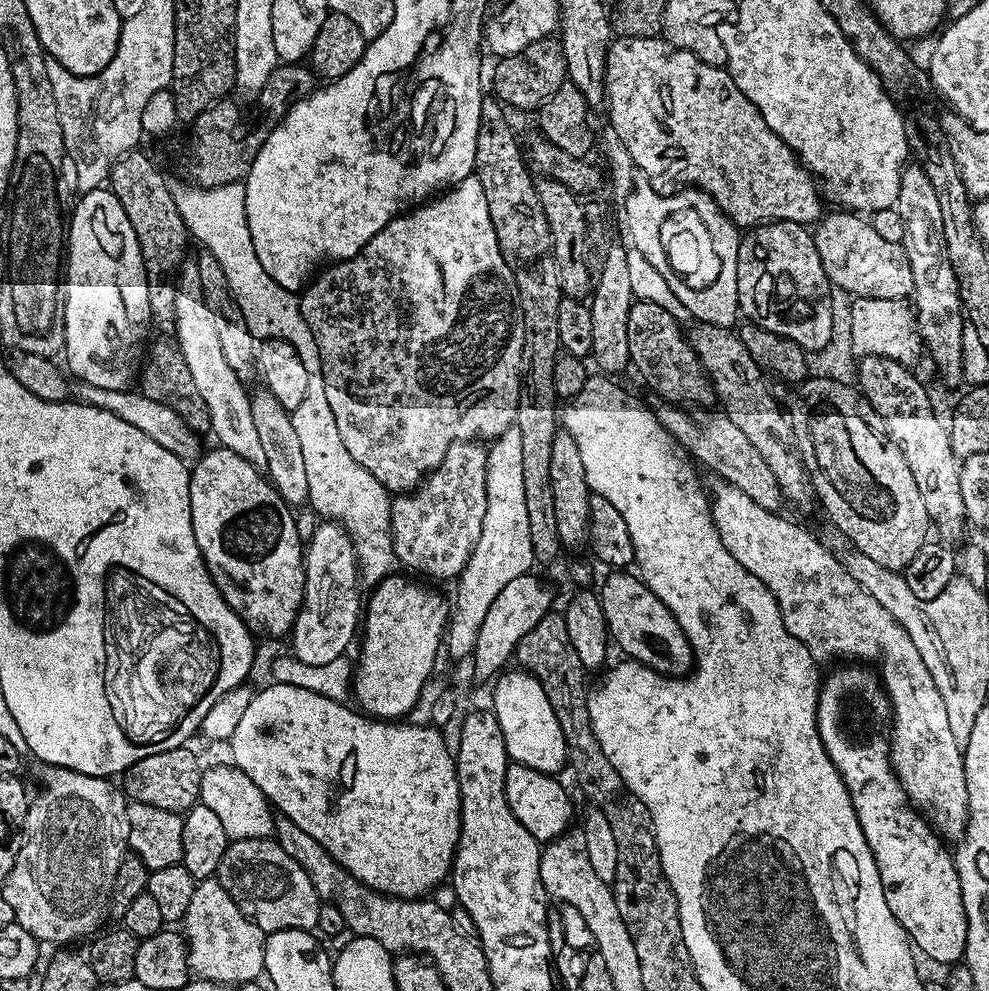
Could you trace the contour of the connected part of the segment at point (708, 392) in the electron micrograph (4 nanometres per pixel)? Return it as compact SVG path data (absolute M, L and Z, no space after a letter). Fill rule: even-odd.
M635 301L626 322L626 338L630 349L630 362L644 378L647 386L665 403L711 407L715 403L715 392L704 372L700 359L694 354L691 341L685 331L662 308L650 302Z

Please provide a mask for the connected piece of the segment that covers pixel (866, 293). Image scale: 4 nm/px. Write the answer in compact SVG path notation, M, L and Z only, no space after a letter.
M832 210L829 214L821 215L818 223L814 228L814 239L816 242L816 249L818 250L818 258L822 260L822 270L828 275L829 285L833 289L841 288L844 292L853 292L853 297L861 300L904 300L905 298L911 297L912 287L914 286L914 274L910 274L910 262L906 258L906 250L903 244L895 244L890 242L887 238L881 238L879 234L874 231L874 226L869 222L863 215L857 214L851 210Z

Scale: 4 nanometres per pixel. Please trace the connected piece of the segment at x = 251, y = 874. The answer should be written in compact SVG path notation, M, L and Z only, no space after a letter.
M246 838L245 840L233 840L228 845L226 854L222 854L222 862L218 862L218 870L215 879L234 898L238 910L246 914L264 933L277 932L278 930L302 930L307 932L316 928L318 914L322 907L322 901L310 883L310 878L286 850L277 844L272 838Z

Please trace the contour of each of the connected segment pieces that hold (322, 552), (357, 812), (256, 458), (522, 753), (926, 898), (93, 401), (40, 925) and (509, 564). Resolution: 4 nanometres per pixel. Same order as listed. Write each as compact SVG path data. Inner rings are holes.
M320 522L312 532L312 537L306 540L306 555L304 557L304 601L300 613L296 615L296 625L291 630L291 655L306 666L326 666L326 662L334 662L334 658L345 655L348 647L358 636L358 625L362 620L362 596L360 600L360 566L356 562L356 547L352 545L352 537L341 524L335 522Z
M269 683L269 688L257 691L253 695L250 706L246 706L246 714L242 714L238 722L238 730L234 730L230 747L232 747L231 763L244 771L246 778L262 790L269 805L283 819L294 822L298 830L306 830L314 842L318 842L344 867L358 882L376 892L384 892L388 896L401 896L404 900L424 898L449 879L452 871L452 860L456 856L456 848L460 845L460 783L456 773L456 758L453 749L444 741L445 733L435 726L424 724L404 724L408 722L389 722L377 720L355 707L347 708L347 703L331 700L322 694L314 694L314 690L302 690L302 686Z
M195 262L185 263L178 272L175 332L175 343L190 370L190 378L194 378L198 398L202 398L210 414L210 432L211 435L216 435L215 443L226 450L234 450L238 458L246 458L246 462L250 462L255 468L266 469L266 454L262 454L258 430L254 427L254 417L250 414L252 398L249 389L244 389L247 388L245 381L240 380L238 374L234 374L234 370L230 370L230 365L226 363L226 354L218 338L218 329L214 327L214 318L202 298L202 286Z
M523 670L508 671L501 671L494 680L496 689L492 692L490 710L496 715L496 721L502 730L502 742L504 749L508 751L509 761L528 766L531 770L560 774L560 771L568 764L568 747L566 738L562 734L562 726L558 726L558 714L554 714L554 706L550 706L550 698L546 698L546 690L542 682L538 682L538 678L534 678L529 672Z
M868 666L844 667L848 668L836 668L829 676L825 675L820 686L816 725L822 738L822 746L826 746L826 754L830 754L830 760L834 762L842 782L846 782L848 787L854 810L858 814L858 822L862 826L862 834L866 834L866 842L876 859L878 874L882 878L886 894L886 906L890 906L894 918L898 918L898 922L906 930L917 953L925 952L934 963L944 964L943 966L961 963L966 950L968 923L953 853L944 849L945 841L937 836L935 828L912 807L906 790L902 790L892 770L890 740L886 735L885 724L890 705L879 675Z
M80 382L75 385L74 396L79 403L89 404L98 410L106 410L110 414L114 414L114 418L122 418L122 422L130 422L130 426L142 430L142 434L146 434L146 438L154 438L154 442L158 442L158 446L162 446L162 450L170 450L170 454L174 454L179 460L195 462L202 455L201 437L192 432L190 426L186 426L184 419L178 414L174 414L174 410L170 410L170 406L162 406L162 402L154 402L154 398L146 398L138 390L126 388L102 390L100 386L90 386Z
M41 763L39 767L36 776L44 789L31 797L20 853L2 886L2 895L14 909L16 923L29 931L36 941L68 946L71 940L87 932L95 933L104 920L104 907L109 907L112 890L116 887L118 866L122 866L124 857L130 852L129 801L111 779L57 768L55 764Z
M513 426L491 441L488 448L486 515L482 518L482 534L458 578L457 606L454 606L446 634L446 650L452 659L462 659L475 651L477 633L490 604L512 579L529 573L535 560L527 521L526 493L522 491L522 434Z

